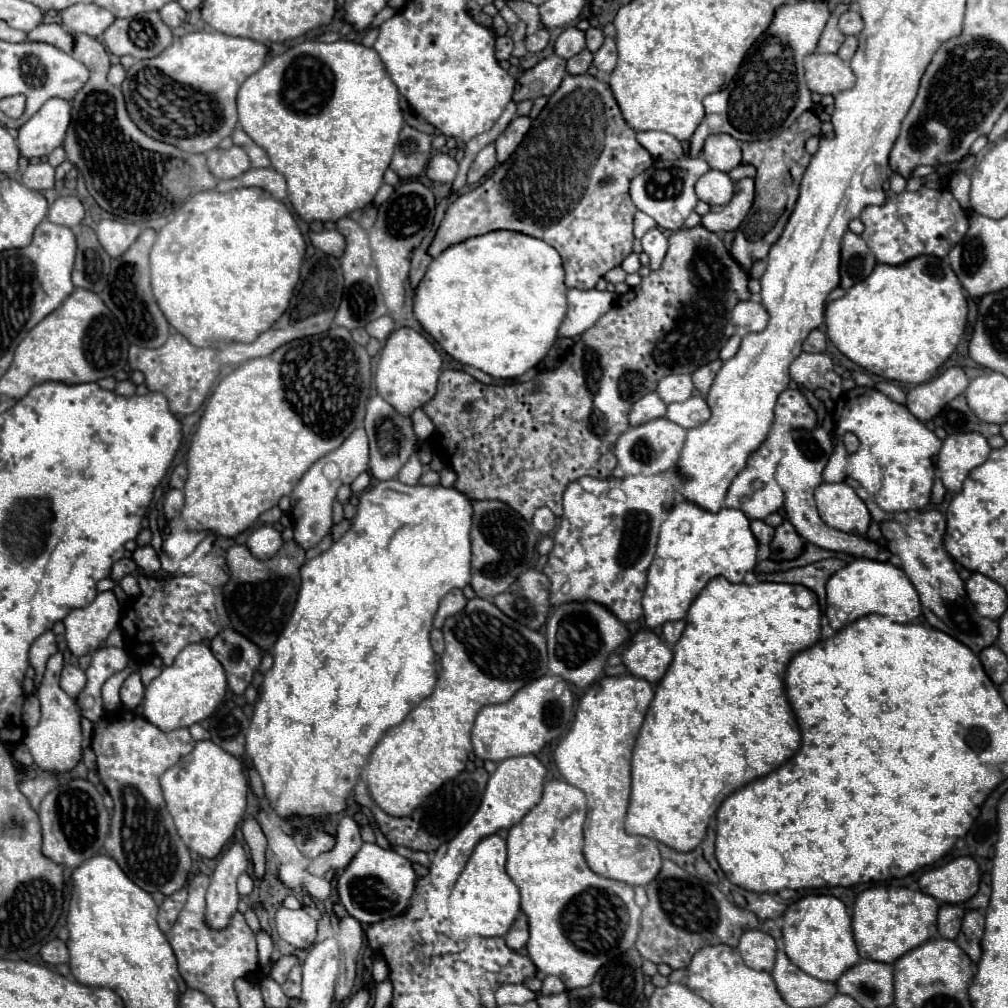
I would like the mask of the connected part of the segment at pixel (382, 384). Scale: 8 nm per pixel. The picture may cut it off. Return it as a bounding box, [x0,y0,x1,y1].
[375,328,441,416]

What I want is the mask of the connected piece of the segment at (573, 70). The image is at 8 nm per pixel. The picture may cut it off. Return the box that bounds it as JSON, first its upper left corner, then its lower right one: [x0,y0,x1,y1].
[567,50,593,76]

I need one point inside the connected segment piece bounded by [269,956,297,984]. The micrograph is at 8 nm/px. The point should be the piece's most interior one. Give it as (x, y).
(281, 968)

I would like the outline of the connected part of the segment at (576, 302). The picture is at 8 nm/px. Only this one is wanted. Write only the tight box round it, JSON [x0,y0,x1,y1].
[559,290,615,338]

